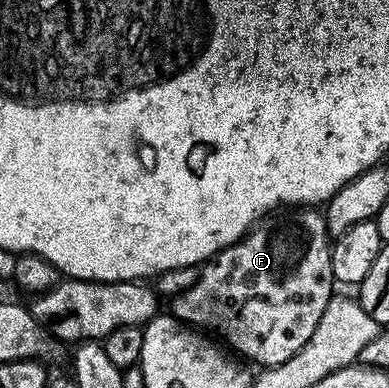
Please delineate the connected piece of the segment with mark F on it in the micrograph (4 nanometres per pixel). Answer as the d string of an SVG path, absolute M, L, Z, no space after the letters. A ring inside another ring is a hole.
M294 207L287 213L290 214L279 221L266 219L253 226L236 244L222 249L205 262L192 287L172 297L172 313L179 321L213 335L239 358L255 361L258 367L273 367L292 359L292 355L312 339L312 331L316 331L324 307L328 307L330 298L336 293L330 258L332 238L325 216L314 207Z

